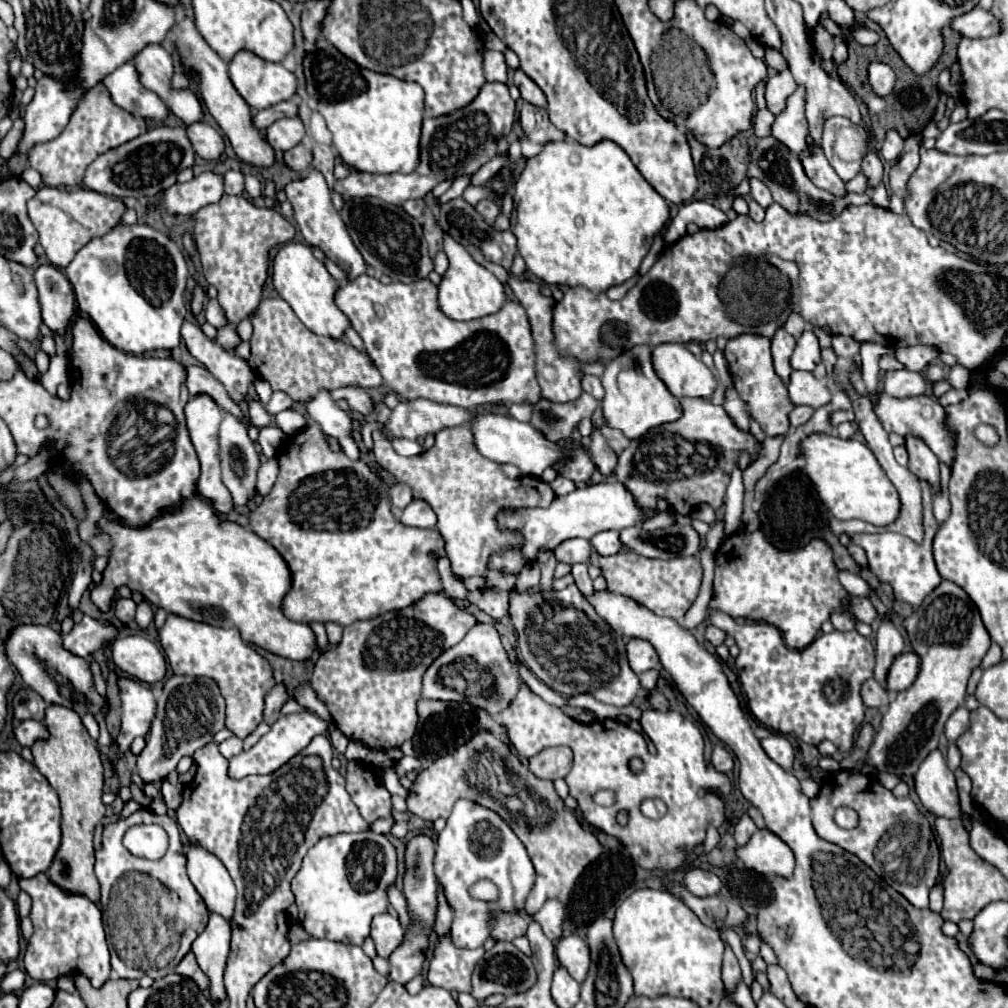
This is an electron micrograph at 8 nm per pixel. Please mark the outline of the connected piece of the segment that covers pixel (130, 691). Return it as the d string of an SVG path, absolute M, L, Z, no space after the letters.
M119 677L117 685L121 697L121 729L115 745L121 753L127 753L137 735L147 735L157 703L151 689L135 679Z

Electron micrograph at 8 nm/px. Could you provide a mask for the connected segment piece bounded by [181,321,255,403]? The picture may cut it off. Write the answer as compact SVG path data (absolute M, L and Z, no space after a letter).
M185 321L181 328L181 337L187 345L187 351L203 363L215 379L223 383L227 389L227 395L235 401L241 403L247 399L247 389L255 379L255 373L251 373L251 367L247 365L245 359L227 353L223 347L219 347L215 341L203 335L201 327L193 325L191 321Z

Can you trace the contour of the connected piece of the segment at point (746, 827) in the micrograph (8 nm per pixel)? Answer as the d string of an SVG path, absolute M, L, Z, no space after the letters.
M743 813L735 825L735 841L737 845L745 845L749 841L749 837L757 831L755 823L751 821L751 817L747 813Z

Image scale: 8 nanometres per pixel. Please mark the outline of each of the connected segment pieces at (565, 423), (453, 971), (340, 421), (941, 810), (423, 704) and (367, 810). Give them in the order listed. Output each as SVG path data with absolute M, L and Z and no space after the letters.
M583 393L573 403L553 403L541 399L539 403L533 405L533 415L529 423L539 433L543 433L543 437L547 437L553 443L559 443L561 439L567 439L575 431L581 419L591 417L597 405L599 403L589 393Z
M445 935L437 939L433 959L429 965L429 983L457 993L471 992L471 976L476 964L483 959L485 949L458 948Z
M321 389L315 397L311 397L311 401L305 403L305 409L309 423L321 425L323 433L335 437L351 461L359 459L359 447L351 433L351 417L337 407L327 389Z
M939 749L931 751L915 775L915 789L925 805L937 817L959 817L959 797L955 775Z
M421 699L419 701L419 729L413 737L415 749L421 757L435 759L441 755L451 753L465 741L467 737L473 737L479 731L479 707L473 707L469 703L453 703L453 701L433 701L433 699Z
M349 761L347 767L347 791L353 797L353 803L359 807L363 819L369 823L389 817L392 809L392 796L381 785L379 775L371 765Z

